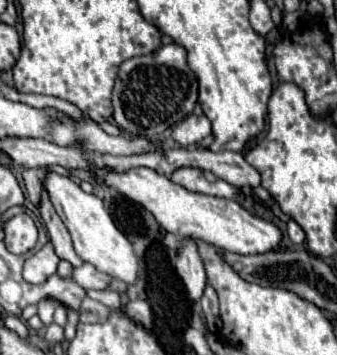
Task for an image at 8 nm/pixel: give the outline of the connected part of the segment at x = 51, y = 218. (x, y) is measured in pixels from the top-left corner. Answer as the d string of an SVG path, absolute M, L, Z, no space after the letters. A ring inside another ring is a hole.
M42 193L42 207L40 207L40 215L42 215L42 221L44 221L44 225L46 225L48 237L50 237L52 245L54 245L54 249L56 249L56 255L58 255L60 259L68 261L74 269L76 269L76 267L80 267L84 261L76 255L76 251L74 251L74 247L72 247L72 239L70 239L70 235L68 235L66 227L62 225L60 217L56 215L54 207L50 205L50 201L48 201L46 193Z

